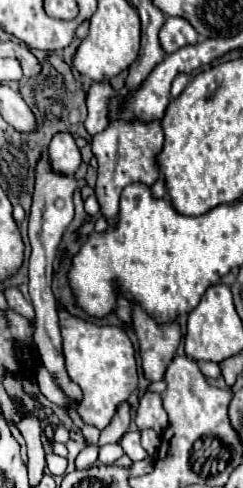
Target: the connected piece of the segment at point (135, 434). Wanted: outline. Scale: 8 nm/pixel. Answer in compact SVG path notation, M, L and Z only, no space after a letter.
M127 431L127 433L123 435L123 439L121 439L121 445L123 445L125 453L127 453L133 461L135 461L135 457L137 457L137 459L145 459L145 457L147 457L147 453L143 453L143 451L135 453L135 449L141 449L141 445L139 445L139 431Z

